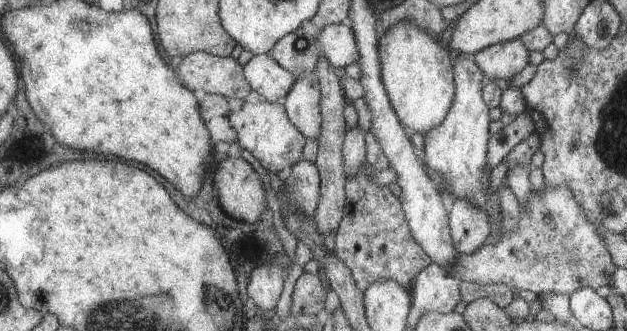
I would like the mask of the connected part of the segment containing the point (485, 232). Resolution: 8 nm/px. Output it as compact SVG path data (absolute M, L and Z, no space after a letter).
M466 198L455 199L448 217L458 254L473 254L490 241L493 223L487 211L481 210Z

